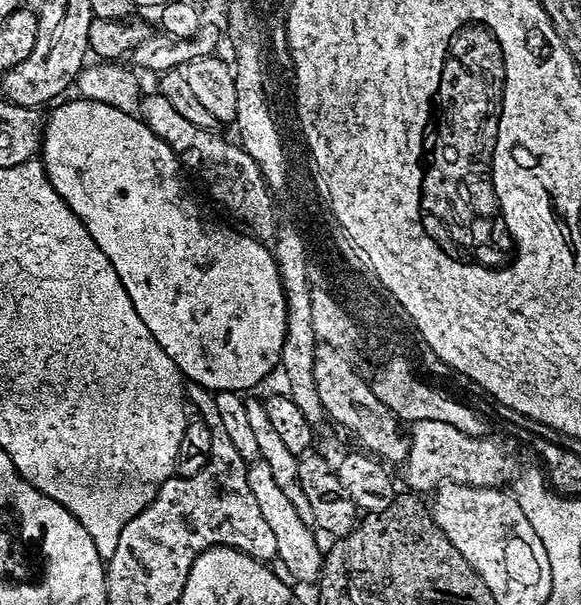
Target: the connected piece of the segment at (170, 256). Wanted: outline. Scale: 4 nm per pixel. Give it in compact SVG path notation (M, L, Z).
M64 100L59 103L64 103L64 105L56 104L50 110L52 113L46 114L41 142L43 170L47 172L49 183L53 183L57 195L61 195L61 199L65 199L65 203L71 208L73 215L77 215L77 219L81 219L81 223L89 231L89 235L93 235L97 247L101 247L101 251L105 251L109 263L113 263L113 271L117 271L117 279L121 279L137 315L141 315L141 323L145 323L148 337L154 339L155 344L161 347L161 351L171 357L172 366L178 369L180 374L192 385L200 385L212 391L220 389L244 391L243 389L253 388L258 381L266 382L272 371L275 370L275 364L279 361L285 339L285 323L287 322L283 280L275 262L274 252L270 248L266 249L255 238L258 236L252 235L250 232L238 233L237 230L230 229L227 225L219 226L214 225L211 221L206 221L202 211L199 210L198 203L190 201L183 194L183 181L179 178L181 162L177 154L171 150L169 143L160 139L134 112L126 113L103 102L76 100Z

